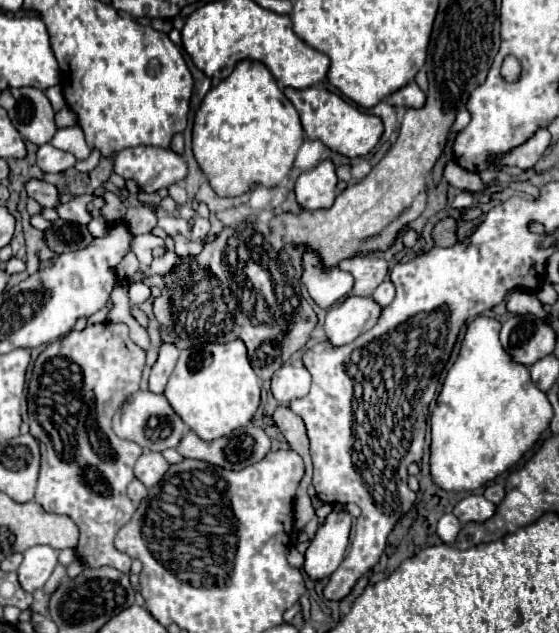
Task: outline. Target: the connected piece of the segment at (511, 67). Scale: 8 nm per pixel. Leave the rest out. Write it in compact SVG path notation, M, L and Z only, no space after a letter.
M507 56L503 66L501 66L501 76L507 80L507 82L517 82L521 78L521 64L515 56Z

